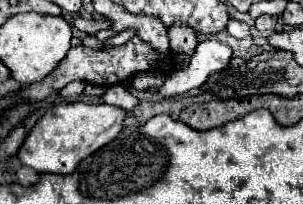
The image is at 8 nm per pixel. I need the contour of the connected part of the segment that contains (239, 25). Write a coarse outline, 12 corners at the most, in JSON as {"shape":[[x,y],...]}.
{"shape":[[230,19],[226,29],[236,39],[250,35],[250,27]]}

